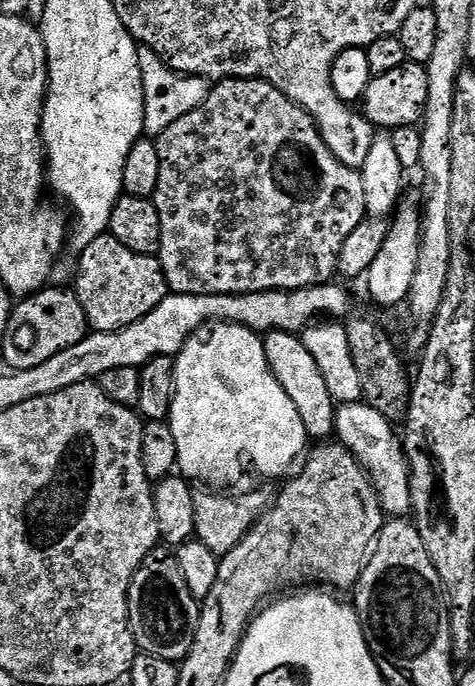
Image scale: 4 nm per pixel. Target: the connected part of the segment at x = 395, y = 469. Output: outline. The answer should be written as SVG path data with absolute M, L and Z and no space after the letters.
M364 400L339 405L336 409L335 439L356 457L373 484L407 485L410 473L403 439L398 435L397 429L395 432L394 429L388 428L388 420L380 412L383 411L377 405Z

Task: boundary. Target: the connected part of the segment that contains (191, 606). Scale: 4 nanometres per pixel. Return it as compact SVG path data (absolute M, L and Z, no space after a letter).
M157 546L152 549L142 562L142 566L134 574L132 585L128 591L128 621L136 639L137 649L149 656L157 656L163 660L179 662L185 660L196 641L196 631L200 621L201 601L190 594L190 586L186 586L186 578L182 574L182 566L178 566L175 551L168 546Z

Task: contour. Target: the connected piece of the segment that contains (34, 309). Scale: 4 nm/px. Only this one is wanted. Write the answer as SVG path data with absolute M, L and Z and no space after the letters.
M44 288L13 307L8 318L8 329L2 337L4 360L9 369L18 372L30 370L34 366L42 366L42 362L50 362L54 354L62 354L62 350L78 346L78 342L82 342L89 332L88 319L75 291Z

